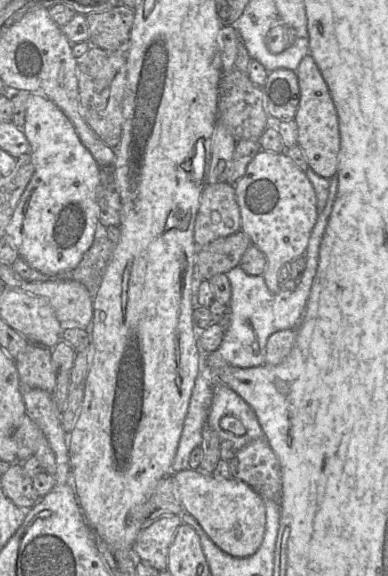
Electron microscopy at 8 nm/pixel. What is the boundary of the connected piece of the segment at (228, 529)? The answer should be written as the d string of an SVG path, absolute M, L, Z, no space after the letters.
M201 470L171 474L184 512L189 513L212 542L226 554L245 558L260 547L265 532L264 500L248 484L235 478L215 478Z

